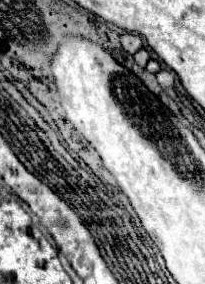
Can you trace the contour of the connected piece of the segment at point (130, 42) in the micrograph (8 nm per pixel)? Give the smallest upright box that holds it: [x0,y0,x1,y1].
[122,34,142,54]

